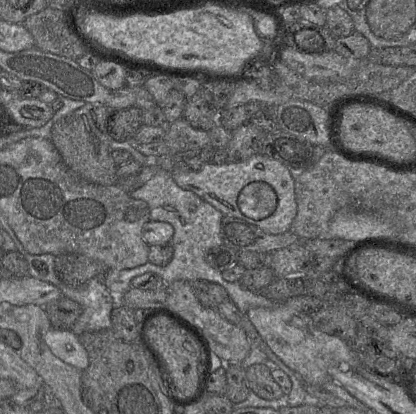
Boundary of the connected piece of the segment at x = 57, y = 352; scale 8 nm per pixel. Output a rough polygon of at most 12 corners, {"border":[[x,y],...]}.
{"border":[[51,328],[45,342],[64,363],[80,371],[88,354],[71,330]]}

